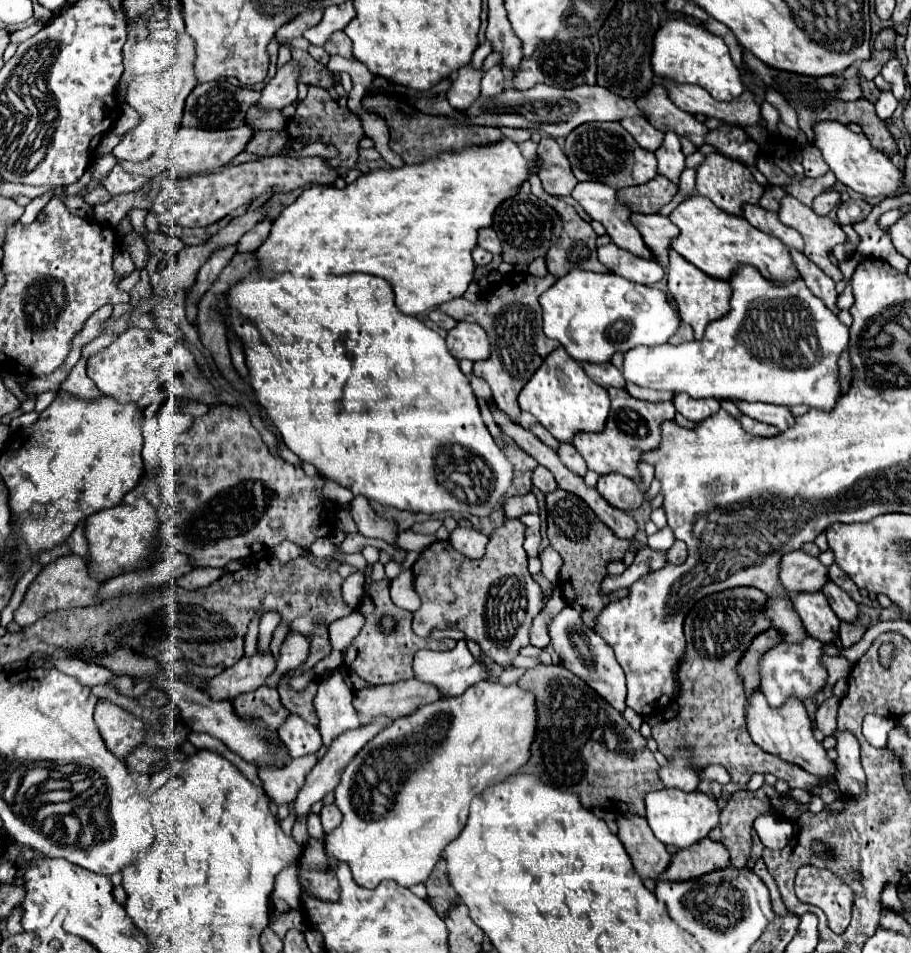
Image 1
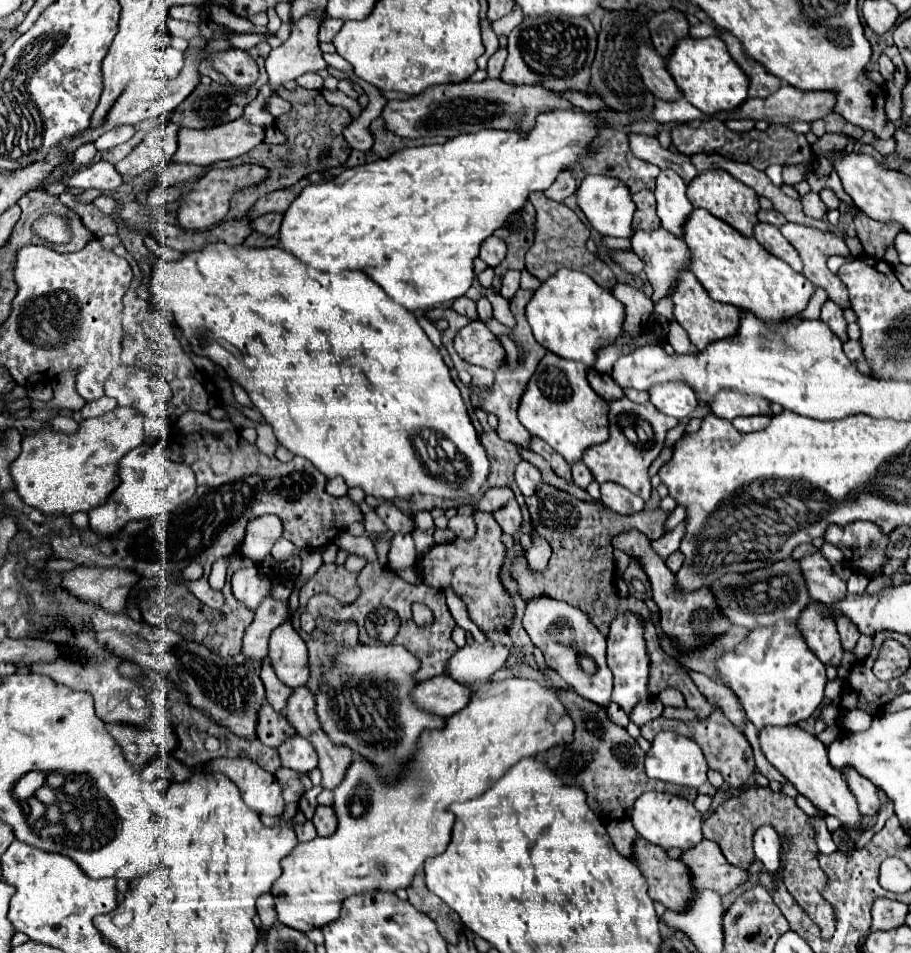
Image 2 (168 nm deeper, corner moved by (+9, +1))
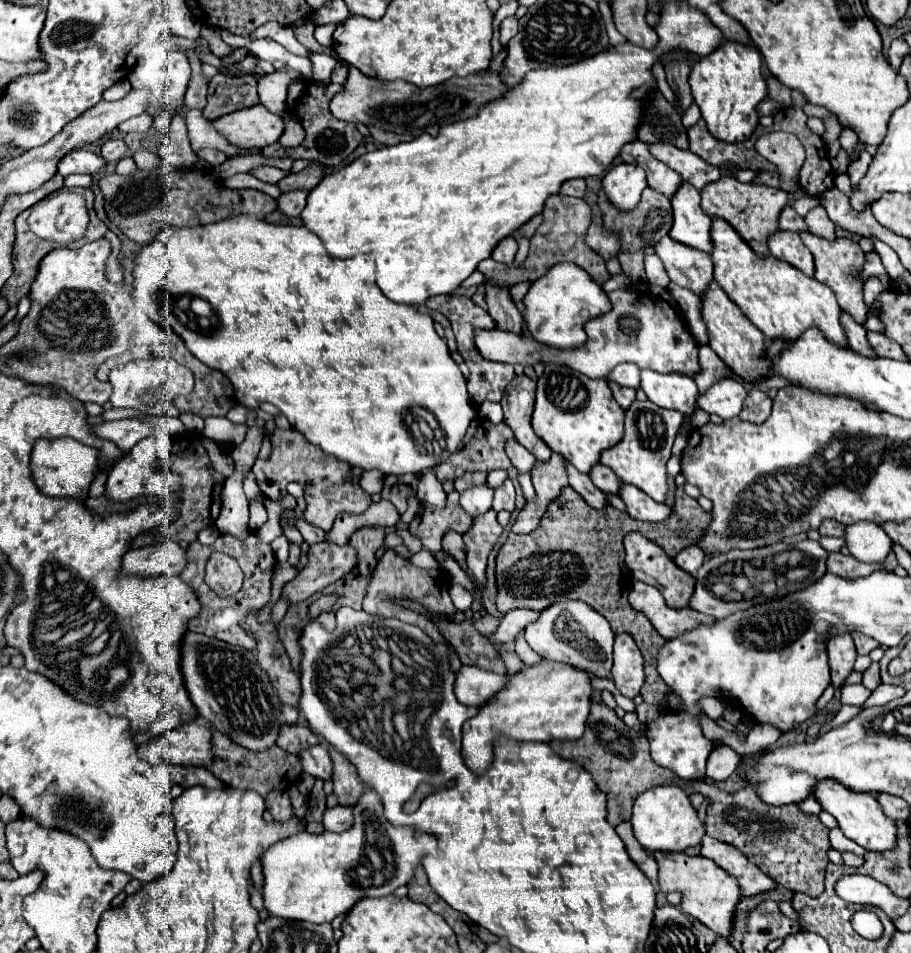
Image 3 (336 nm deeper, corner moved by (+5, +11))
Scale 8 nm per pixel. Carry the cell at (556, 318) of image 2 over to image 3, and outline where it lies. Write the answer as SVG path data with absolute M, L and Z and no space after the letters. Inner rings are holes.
M556 264L540 280L532 282L524 296L524 324L534 340L554 346L554 348L578 348L584 344L586 332L584 324L600 314L610 310L606 292L592 282L592 278L576 264Z

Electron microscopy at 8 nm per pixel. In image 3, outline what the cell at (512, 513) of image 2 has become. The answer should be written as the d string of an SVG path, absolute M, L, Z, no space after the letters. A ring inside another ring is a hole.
M510 478L500 488L496 488L496 494L494 494L494 510L496 512L500 512L500 510L512 512L514 510L514 486L512 486L512 480Z

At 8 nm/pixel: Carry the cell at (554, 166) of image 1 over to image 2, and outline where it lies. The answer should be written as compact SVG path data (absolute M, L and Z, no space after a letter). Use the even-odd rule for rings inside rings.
M562 170L558 174L556 182L548 190L544 190L544 196L548 196L550 200L556 200L556 202L562 202L570 194L574 194L574 190L576 190L576 180L572 178L572 174L568 170Z

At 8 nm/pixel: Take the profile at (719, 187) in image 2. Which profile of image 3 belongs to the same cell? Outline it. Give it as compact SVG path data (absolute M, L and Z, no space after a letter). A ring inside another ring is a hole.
M722 176L722 180L708 184L702 192L702 210L710 218L722 218L726 220L740 236L742 240L754 248L754 252L764 258L768 256L768 236L772 232L780 230L778 218L782 208L786 206L788 194L778 188L768 188L768 186L758 186L758 184L742 184L732 176Z

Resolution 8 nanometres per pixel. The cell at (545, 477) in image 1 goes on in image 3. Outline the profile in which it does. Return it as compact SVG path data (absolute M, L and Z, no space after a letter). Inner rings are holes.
M516 438L506 442L506 454L510 462L518 468L518 472L530 472L532 466L536 464L536 458L520 442L516 442Z

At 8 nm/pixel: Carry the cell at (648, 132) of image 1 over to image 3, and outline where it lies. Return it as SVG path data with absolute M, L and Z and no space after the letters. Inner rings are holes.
M650 144L650 152L654 158L662 160L666 166L676 170L684 182L692 184L696 190L704 190L708 182L720 180L720 170L700 160L690 150L680 150L672 144Z

